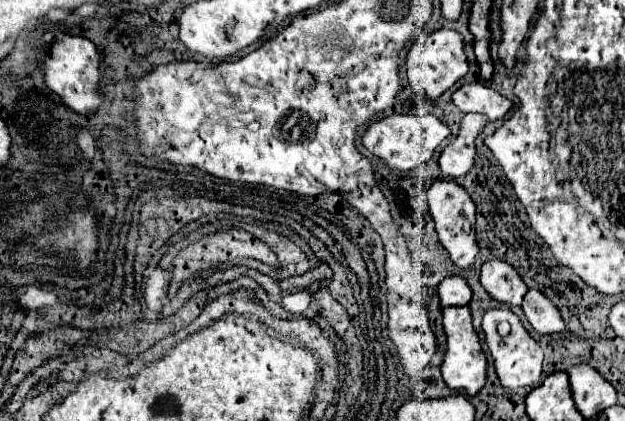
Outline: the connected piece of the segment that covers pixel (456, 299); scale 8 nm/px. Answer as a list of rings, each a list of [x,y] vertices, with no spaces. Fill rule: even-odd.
[[[449,276],[437,286],[441,306],[463,306],[471,300],[471,288],[465,278]]]

